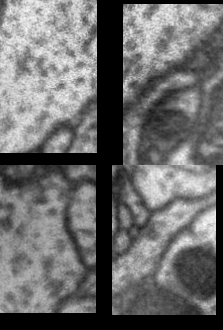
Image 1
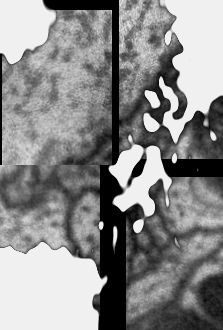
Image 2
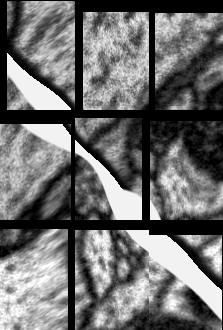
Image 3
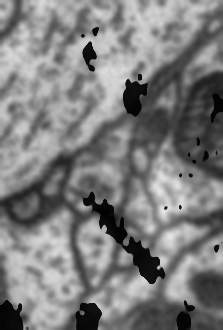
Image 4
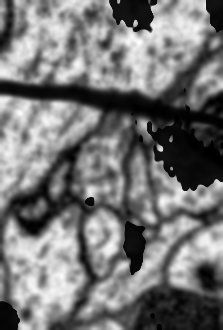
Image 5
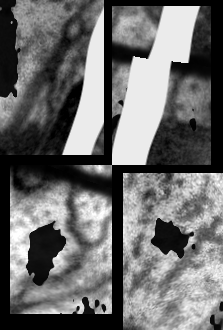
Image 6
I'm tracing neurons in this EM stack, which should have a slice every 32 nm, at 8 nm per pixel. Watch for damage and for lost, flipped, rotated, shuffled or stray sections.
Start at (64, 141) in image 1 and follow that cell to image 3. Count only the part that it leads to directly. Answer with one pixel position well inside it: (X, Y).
(61, 190)

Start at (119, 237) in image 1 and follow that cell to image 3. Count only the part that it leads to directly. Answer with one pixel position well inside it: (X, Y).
(123, 268)

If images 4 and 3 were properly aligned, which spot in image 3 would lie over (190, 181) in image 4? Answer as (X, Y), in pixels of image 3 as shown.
(197, 183)

